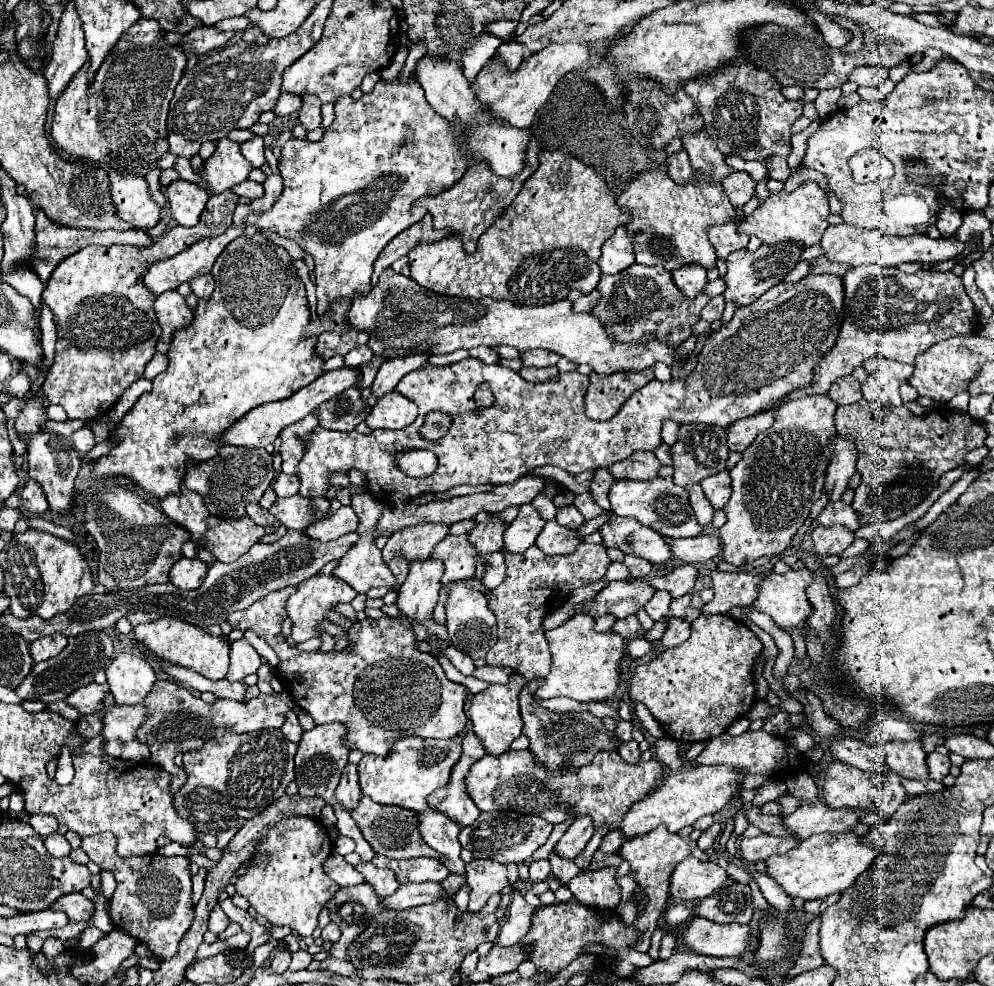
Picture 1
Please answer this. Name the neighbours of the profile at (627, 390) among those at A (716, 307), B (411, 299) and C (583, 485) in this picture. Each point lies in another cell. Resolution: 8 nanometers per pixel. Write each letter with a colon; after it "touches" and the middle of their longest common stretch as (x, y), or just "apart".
A: apart
B: touches (621, 370)
C: apart

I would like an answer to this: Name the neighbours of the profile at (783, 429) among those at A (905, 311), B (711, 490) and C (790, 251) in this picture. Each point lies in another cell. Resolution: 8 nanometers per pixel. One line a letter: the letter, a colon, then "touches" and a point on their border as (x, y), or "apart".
A: touches (806, 395)
B: touches (730, 489)
C: apart

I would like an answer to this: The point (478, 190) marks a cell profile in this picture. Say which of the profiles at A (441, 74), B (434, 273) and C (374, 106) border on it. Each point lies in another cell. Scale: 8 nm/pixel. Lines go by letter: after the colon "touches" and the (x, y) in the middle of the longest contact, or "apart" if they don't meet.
A: touches (503, 176)
B: touches (499, 216)
C: touches (435, 194)

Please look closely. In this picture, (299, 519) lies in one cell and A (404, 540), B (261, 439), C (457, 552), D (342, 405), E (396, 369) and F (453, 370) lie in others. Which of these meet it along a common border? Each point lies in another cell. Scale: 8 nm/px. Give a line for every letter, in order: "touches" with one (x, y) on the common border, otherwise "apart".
A: apart
B: apart
C: apart
D: apart
E: apart
F: touches (310, 497)

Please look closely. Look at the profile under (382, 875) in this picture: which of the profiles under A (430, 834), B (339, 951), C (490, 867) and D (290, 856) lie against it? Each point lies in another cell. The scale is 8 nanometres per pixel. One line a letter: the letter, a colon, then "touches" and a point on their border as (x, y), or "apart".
A: apart
B: touches (374, 889)
C: apart
D: apart

